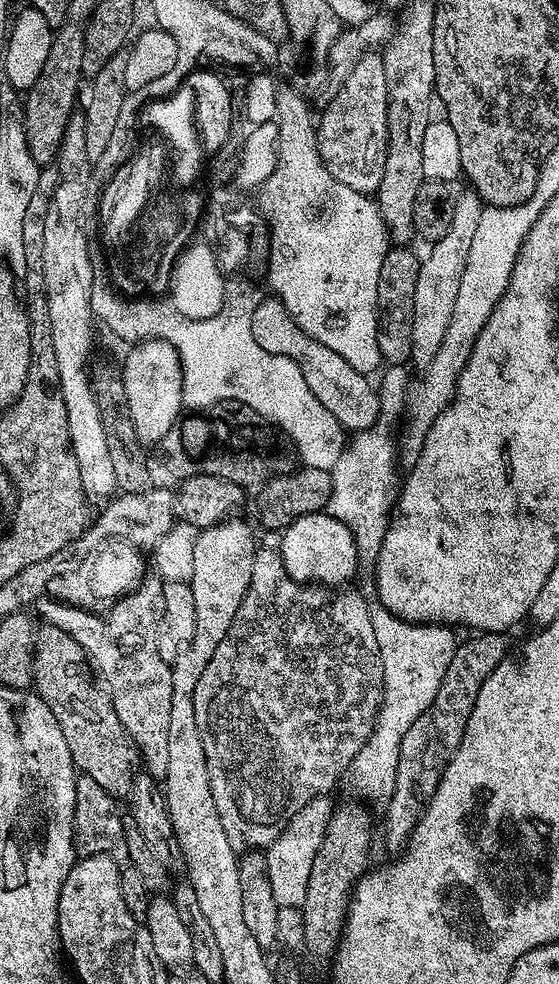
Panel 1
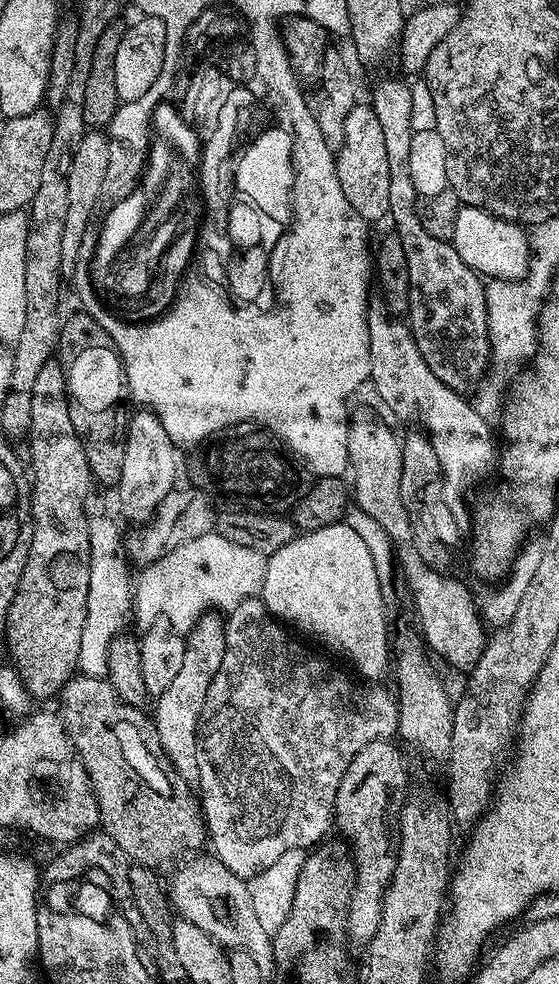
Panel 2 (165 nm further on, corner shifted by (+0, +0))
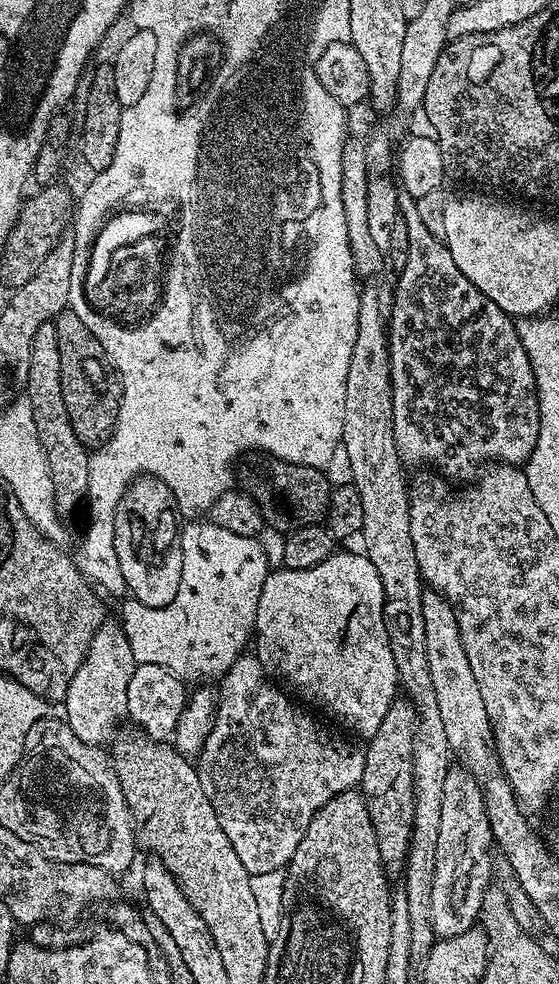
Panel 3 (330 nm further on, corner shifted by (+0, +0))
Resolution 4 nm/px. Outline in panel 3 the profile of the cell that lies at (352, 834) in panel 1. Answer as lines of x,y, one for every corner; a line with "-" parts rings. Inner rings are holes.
397,698
390,706
390,710
386,710
386,718
382,718
382,723
378,726
378,734
374,734
367,741
368,748
363,749
364,753
364,769
362,770
362,778
358,785
358,791
364,797
366,802
366,810
370,810
370,822
374,826
374,834
378,838
378,850
382,854
382,862
384,870
389,874
399,873
406,864
408,846
412,841
412,815
414,814
414,777
412,777
412,743
416,740
416,709
412,707
412,701
407,698

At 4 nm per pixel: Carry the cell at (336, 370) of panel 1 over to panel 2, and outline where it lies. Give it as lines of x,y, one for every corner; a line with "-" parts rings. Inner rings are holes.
368,410
351,415
347,432
347,454
352,476
352,498
394,547
394,558
402,568
414,600
420,634
427,649
450,665
471,671
487,644
488,632
475,597
466,585
450,580
448,575
424,562
413,542
413,524
401,496
401,466
403,448
401,439
391,428

